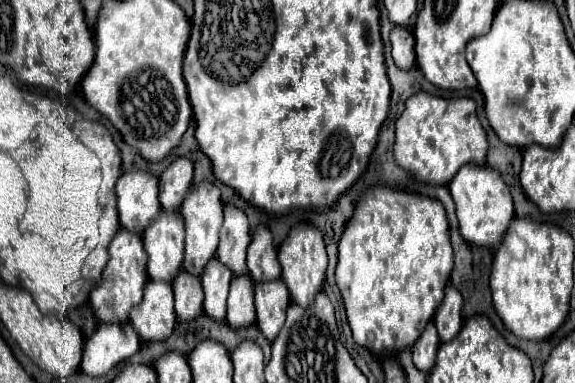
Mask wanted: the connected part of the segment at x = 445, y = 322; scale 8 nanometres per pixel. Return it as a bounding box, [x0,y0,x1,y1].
[435,286,463,342]

